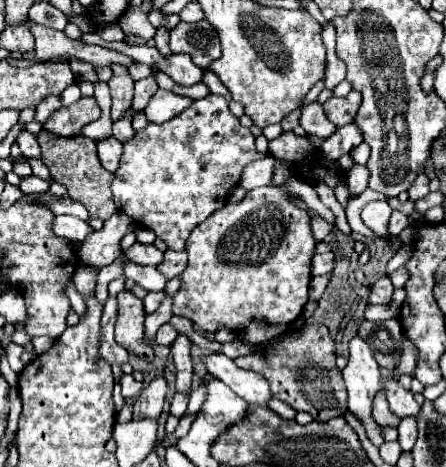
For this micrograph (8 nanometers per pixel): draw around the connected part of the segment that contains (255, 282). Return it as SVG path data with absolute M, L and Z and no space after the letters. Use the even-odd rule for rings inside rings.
M256 188L250 190L238 204L228 202L192 230L186 246L188 266L182 272L182 288L174 298L174 314L188 318L206 336L216 336L222 328L240 334L250 322L278 326L300 318L308 302L308 286L312 280L310 264L316 240L310 230L310 216L296 208L282 188Z

